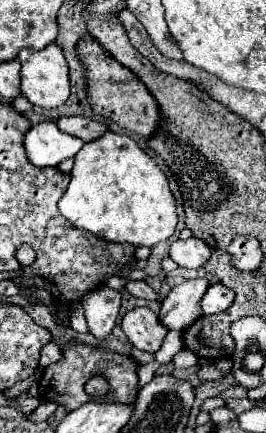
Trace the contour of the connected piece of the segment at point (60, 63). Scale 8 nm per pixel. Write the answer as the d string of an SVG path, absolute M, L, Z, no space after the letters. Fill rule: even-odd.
M51 43L41 51L21 49L17 59L21 61L21 93L35 105L35 107L61 107L69 97L69 67L61 53L61 49Z

